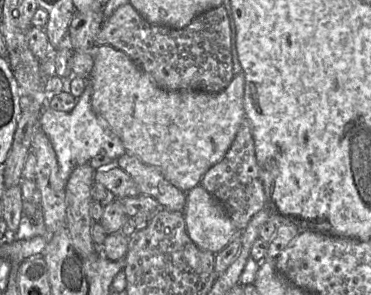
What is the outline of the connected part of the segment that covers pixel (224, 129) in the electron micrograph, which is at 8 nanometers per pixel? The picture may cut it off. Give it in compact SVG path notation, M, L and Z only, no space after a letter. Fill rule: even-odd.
M112 46L96 47L93 58L94 65L89 78L92 83L92 110L118 136L126 152L157 168L167 181L183 192L200 185L206 172L224 158L245 118L244 74L234 75L231 83L219 93L171 91L158 86L126 53Z

